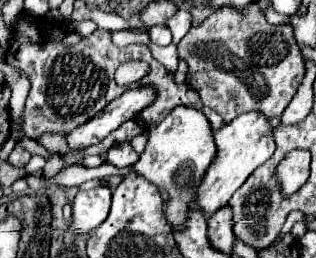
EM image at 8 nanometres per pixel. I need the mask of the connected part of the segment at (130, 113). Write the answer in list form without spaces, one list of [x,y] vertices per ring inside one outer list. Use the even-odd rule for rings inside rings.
[[[150,86],[124,92],[120,98],[116,98],[116,102],[110,102],[100,114],[96,114],[96,118],[68,132],[66,134],[68,148],[82,150],[82,148],[100,144],[110,132],[114,132],[126,120],[136,118],[136,114],[152,102],[154,102],[154,94]]]

